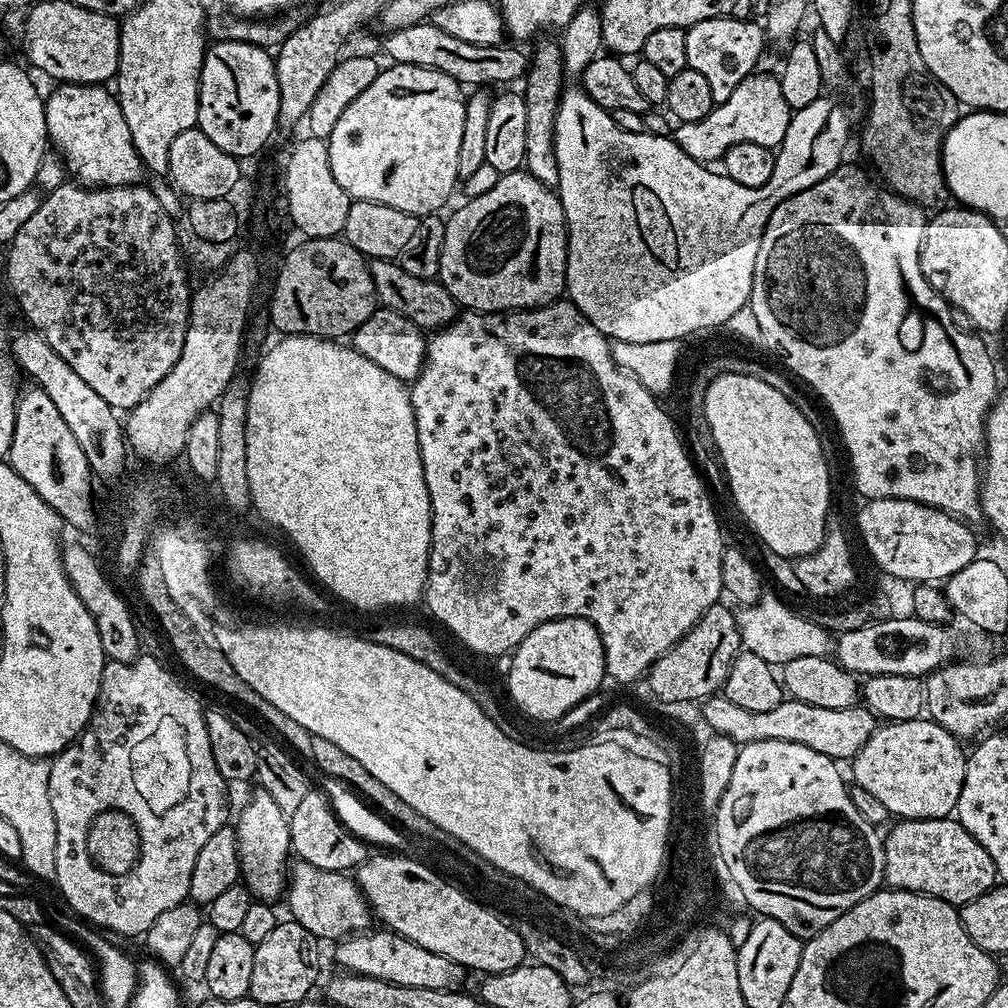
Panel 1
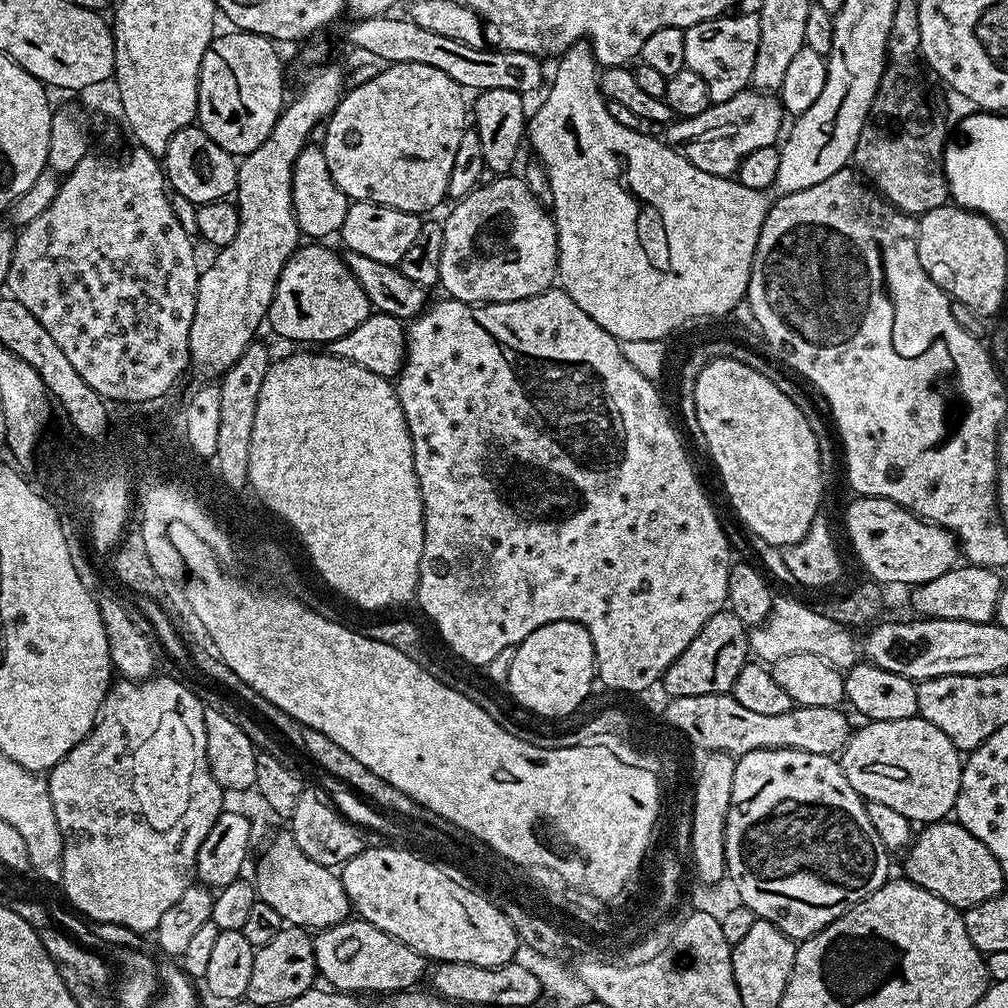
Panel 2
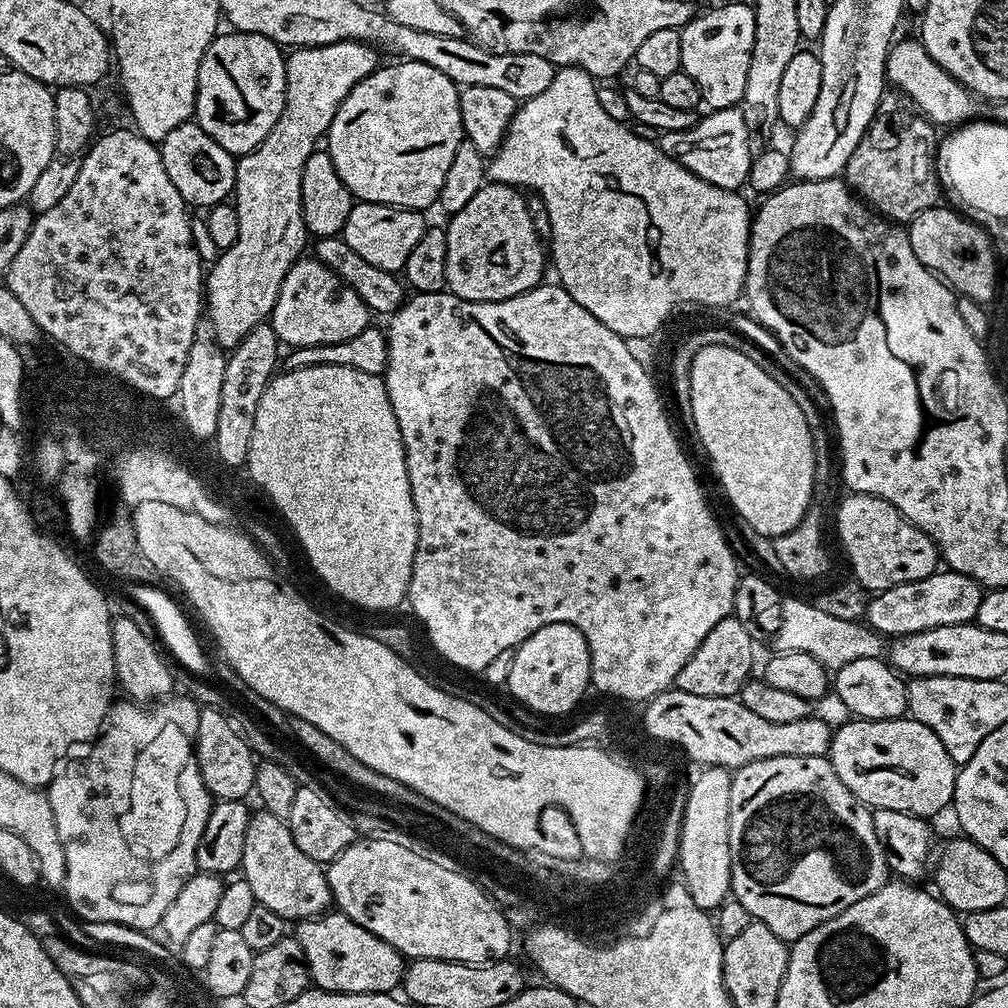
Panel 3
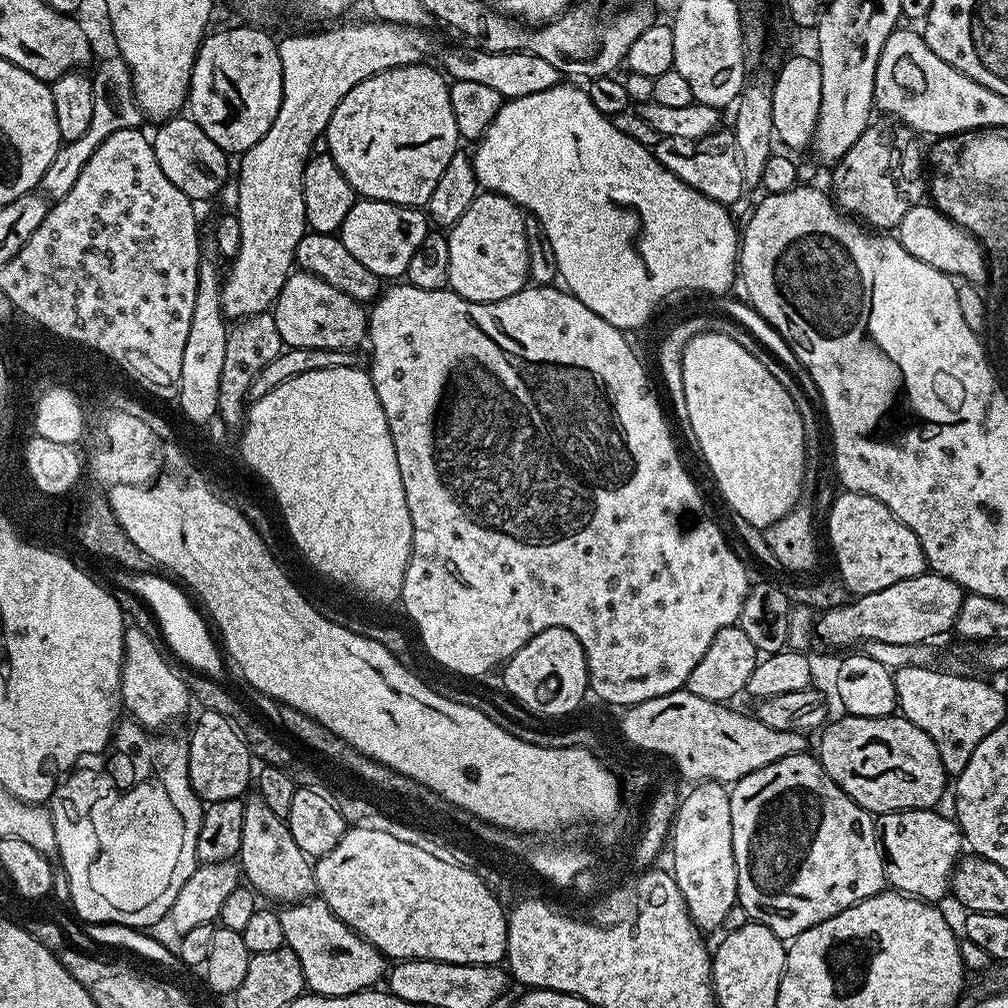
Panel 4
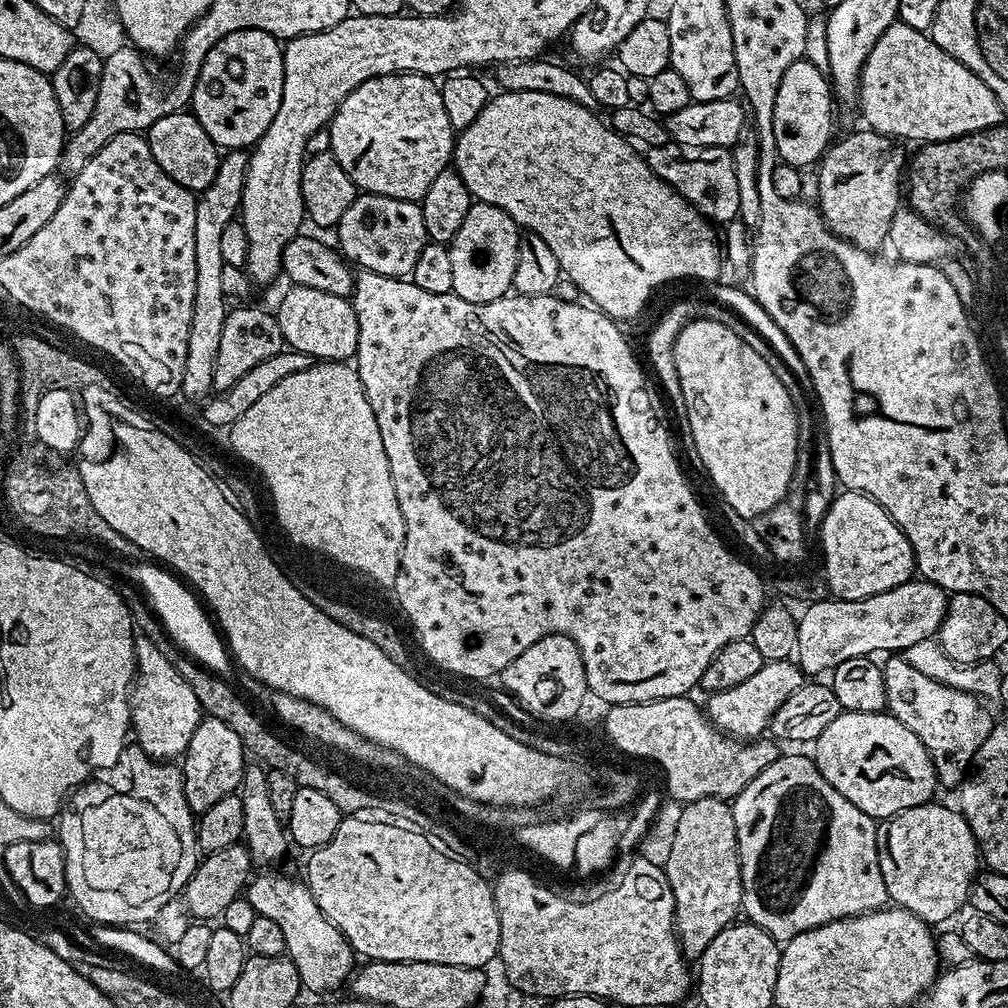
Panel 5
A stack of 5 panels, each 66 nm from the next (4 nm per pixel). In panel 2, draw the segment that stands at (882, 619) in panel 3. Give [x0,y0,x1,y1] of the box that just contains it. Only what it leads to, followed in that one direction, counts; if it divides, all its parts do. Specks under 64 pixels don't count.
[911,563,1002,623]

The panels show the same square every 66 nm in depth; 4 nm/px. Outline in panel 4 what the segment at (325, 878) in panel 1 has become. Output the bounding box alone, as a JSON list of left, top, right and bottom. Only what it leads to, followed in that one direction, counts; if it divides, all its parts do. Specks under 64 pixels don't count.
[238,798,316,905]

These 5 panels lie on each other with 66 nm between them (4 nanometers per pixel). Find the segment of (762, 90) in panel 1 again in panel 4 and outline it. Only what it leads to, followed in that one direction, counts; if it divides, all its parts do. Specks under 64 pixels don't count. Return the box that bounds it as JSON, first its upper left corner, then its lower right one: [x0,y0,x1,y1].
[654,130,746,206]

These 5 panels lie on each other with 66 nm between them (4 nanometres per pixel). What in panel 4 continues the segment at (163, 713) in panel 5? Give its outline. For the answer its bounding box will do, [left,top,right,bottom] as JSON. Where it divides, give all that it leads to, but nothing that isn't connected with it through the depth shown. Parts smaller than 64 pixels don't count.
[120,626,190,730]

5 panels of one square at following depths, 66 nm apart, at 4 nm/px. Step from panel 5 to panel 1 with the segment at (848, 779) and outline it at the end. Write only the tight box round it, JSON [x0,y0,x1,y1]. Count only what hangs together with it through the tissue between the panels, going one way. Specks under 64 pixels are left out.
[851,718,965,820]

